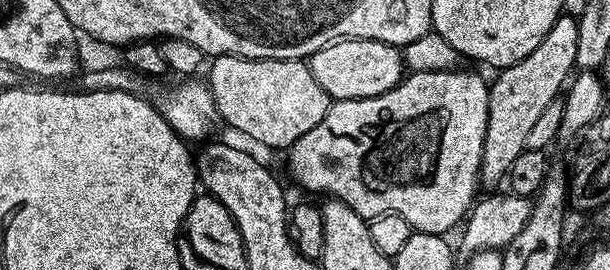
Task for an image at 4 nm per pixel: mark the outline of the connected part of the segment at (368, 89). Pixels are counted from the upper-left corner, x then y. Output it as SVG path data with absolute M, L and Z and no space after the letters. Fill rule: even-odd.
M344 38L320 48L308 59L310 71L331 100L375 98L396 88L404 77L403 51L375 38Z

